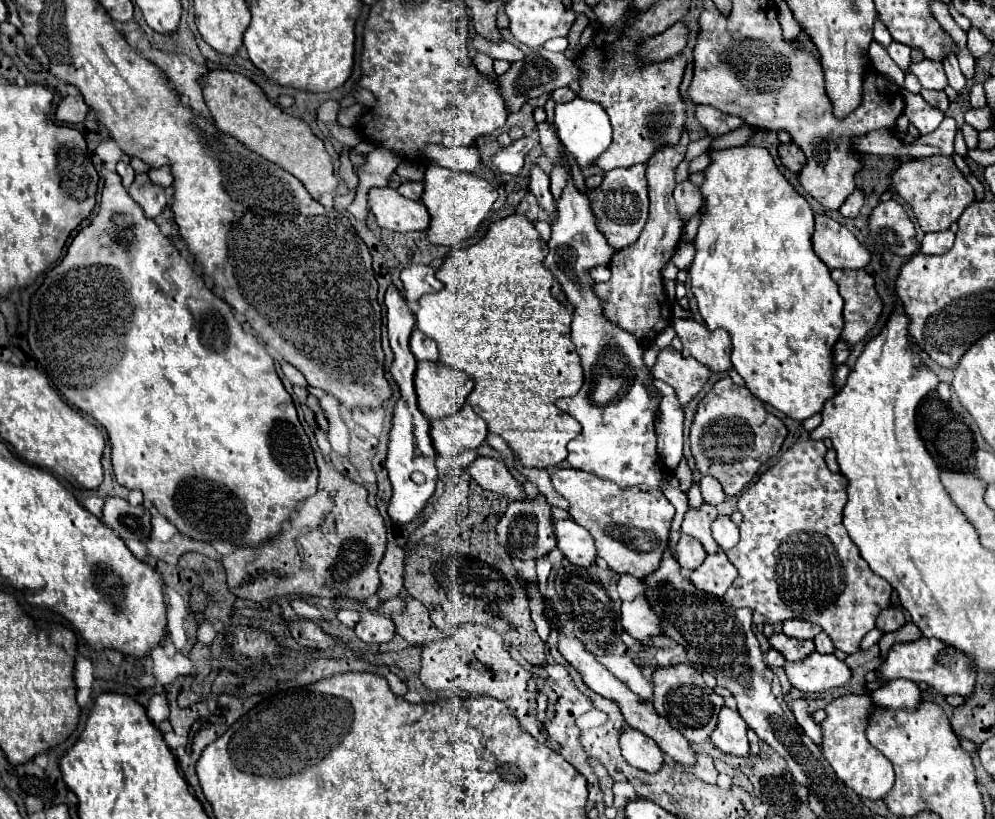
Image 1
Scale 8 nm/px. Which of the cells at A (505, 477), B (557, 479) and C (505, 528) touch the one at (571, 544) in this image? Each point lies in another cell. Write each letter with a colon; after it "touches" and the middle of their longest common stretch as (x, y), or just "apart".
A: apart
B: touches (587, 532)
C: touches (553, 532)

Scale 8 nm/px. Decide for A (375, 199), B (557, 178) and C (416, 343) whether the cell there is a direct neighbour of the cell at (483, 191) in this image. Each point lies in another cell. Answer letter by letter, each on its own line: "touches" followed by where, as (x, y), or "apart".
A: touches (427, 212)
B: apart
C: apart

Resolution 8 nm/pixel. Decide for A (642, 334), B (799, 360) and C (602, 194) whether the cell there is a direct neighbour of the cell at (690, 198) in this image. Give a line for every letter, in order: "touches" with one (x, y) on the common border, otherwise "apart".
A: touches (676, 206)
B: touches (701, 197)
C: apart

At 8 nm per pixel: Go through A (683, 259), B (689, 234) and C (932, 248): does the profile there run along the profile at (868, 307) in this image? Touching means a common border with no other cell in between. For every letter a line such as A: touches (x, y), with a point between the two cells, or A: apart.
A: apart
B: apart
C: apart

